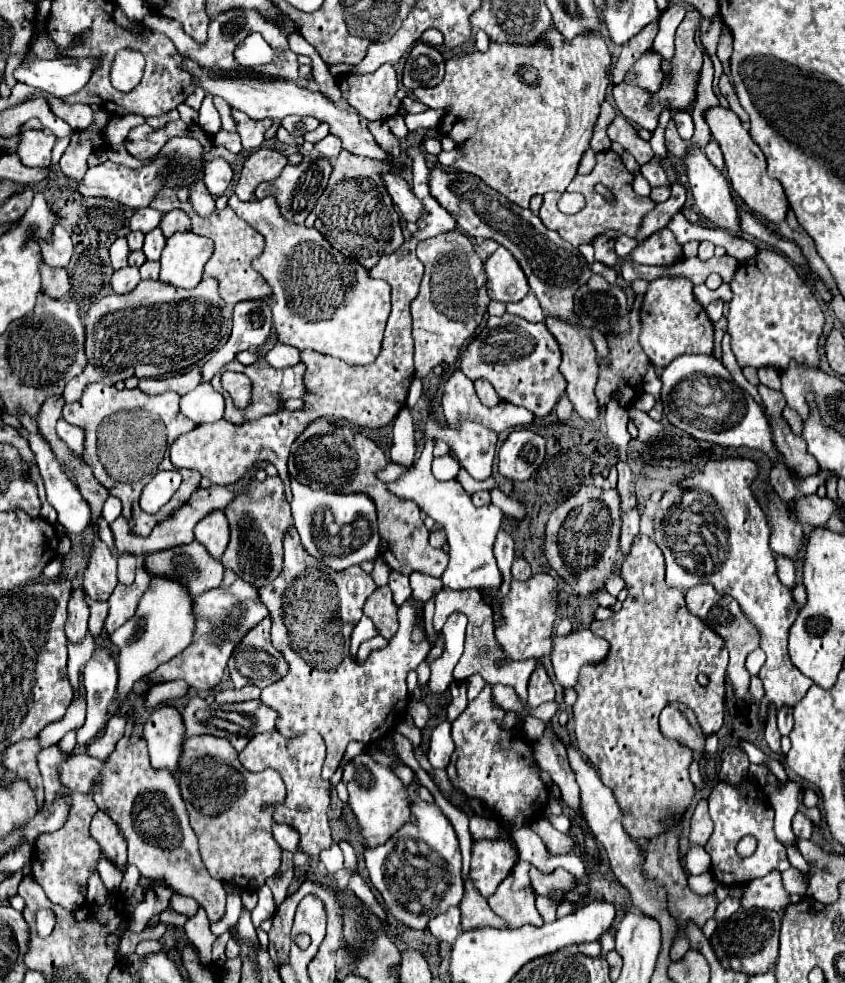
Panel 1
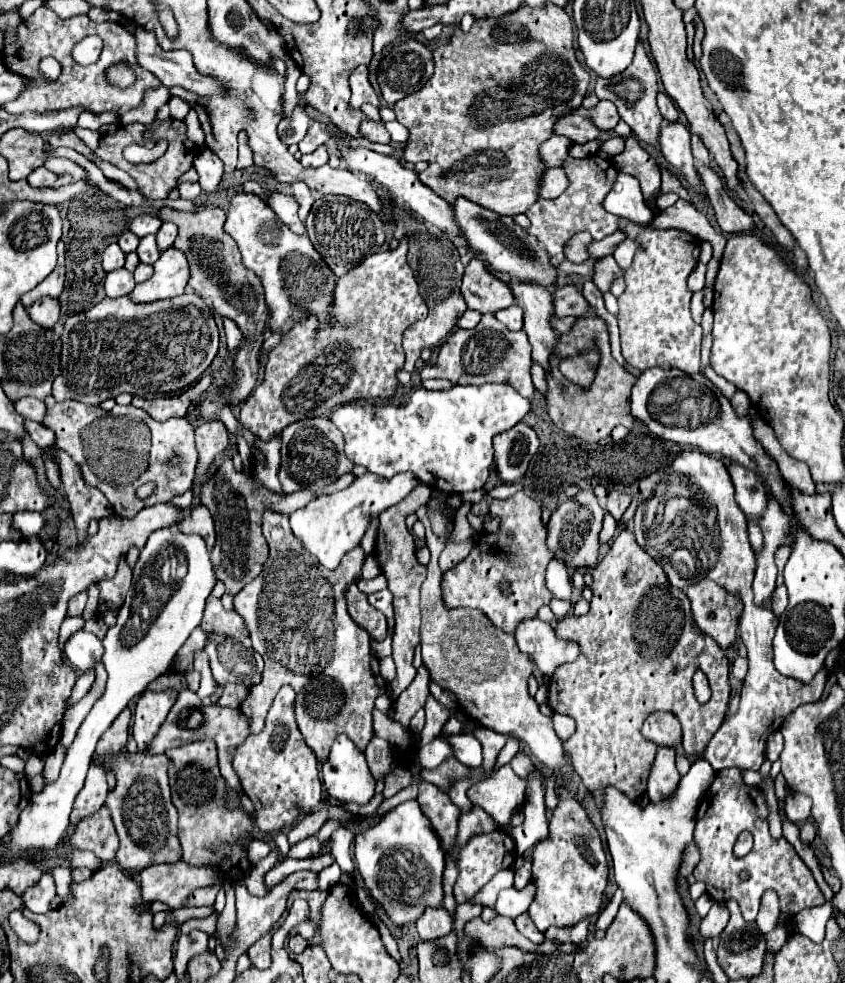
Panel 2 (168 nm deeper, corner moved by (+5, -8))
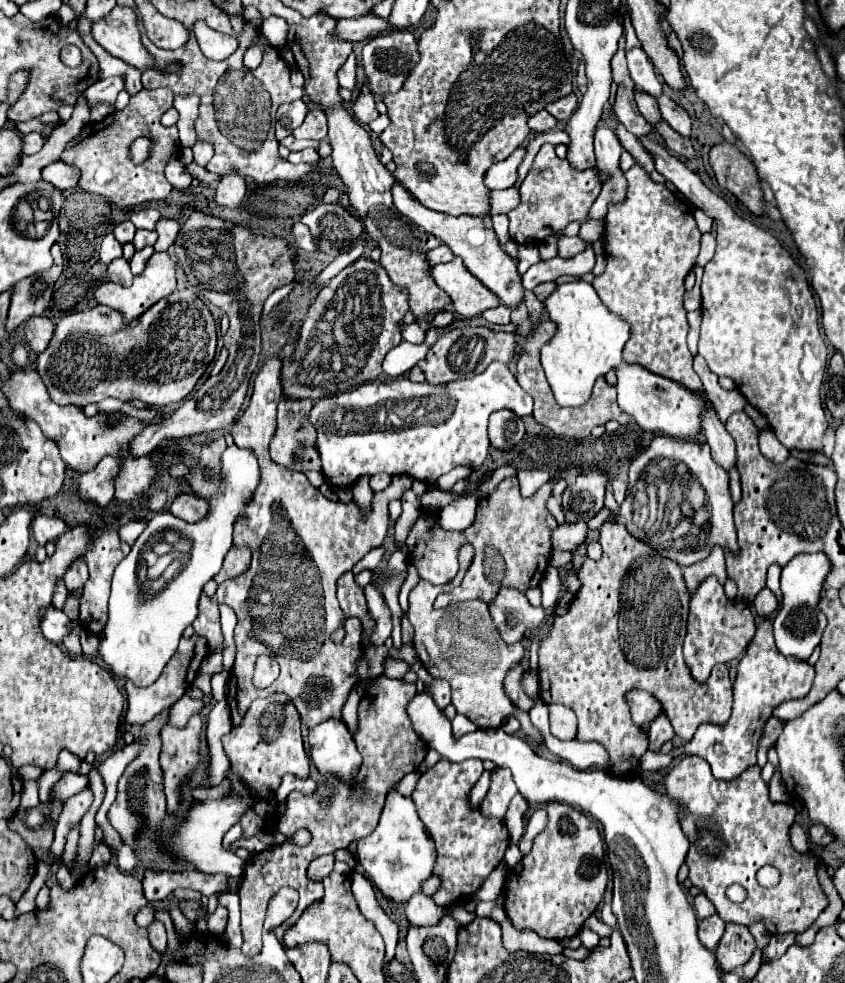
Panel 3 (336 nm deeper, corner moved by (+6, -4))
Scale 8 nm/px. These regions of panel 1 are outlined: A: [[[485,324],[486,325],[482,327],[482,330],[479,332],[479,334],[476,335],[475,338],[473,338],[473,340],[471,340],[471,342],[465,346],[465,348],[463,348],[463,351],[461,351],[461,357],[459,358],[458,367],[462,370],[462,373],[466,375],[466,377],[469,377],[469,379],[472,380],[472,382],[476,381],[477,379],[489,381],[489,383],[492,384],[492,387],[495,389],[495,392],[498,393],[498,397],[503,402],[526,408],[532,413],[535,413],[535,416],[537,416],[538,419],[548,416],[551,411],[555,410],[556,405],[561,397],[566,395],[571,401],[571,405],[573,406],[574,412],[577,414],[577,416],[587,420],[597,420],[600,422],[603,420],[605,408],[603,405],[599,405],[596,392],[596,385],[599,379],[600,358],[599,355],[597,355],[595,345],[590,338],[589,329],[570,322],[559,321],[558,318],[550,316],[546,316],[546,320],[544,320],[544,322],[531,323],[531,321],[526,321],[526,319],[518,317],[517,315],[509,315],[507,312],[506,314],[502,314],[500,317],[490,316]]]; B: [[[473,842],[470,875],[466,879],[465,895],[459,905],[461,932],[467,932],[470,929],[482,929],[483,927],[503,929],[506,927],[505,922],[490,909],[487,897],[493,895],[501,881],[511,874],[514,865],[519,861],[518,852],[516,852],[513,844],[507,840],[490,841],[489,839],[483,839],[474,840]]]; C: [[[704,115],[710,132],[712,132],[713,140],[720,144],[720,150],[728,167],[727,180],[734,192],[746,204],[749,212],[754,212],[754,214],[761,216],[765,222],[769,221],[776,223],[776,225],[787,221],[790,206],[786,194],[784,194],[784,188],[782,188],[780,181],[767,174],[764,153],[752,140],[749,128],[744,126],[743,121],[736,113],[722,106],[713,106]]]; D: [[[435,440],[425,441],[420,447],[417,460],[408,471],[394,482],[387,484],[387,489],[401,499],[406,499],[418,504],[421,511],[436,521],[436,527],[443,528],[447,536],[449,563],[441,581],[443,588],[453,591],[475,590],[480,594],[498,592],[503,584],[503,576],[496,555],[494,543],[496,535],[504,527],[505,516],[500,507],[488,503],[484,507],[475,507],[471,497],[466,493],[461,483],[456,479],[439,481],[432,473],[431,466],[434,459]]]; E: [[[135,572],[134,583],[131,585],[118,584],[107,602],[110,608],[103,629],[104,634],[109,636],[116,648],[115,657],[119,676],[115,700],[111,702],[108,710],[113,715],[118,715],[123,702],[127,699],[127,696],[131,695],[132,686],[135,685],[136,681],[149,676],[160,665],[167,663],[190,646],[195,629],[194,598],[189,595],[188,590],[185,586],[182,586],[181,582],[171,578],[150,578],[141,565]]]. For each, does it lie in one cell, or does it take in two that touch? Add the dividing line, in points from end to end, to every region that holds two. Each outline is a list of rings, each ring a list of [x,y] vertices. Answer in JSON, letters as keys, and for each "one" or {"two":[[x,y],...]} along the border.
{"A":{"two":[[542,322],[561,351],[561,362],[558,367],[566,382],[566,394]]},"B":{"two":[[469,875],[474,886],[486,898]]},"C":"one","D":"one","E":{"two":[[151,578],[138,601],[135,612],[108,635]]}}

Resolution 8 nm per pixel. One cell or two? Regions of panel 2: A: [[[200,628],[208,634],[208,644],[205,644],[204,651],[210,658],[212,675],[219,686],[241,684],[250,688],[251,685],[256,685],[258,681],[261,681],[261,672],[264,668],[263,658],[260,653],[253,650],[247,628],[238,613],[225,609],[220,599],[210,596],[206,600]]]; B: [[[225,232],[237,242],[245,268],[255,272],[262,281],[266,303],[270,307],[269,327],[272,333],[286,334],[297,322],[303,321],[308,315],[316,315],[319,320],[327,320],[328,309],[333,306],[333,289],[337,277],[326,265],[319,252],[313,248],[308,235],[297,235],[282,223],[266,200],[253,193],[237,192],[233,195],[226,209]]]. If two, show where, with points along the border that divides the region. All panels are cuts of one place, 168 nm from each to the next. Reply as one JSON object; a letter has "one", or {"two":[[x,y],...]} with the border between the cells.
{"A":"one","B":"one"}

